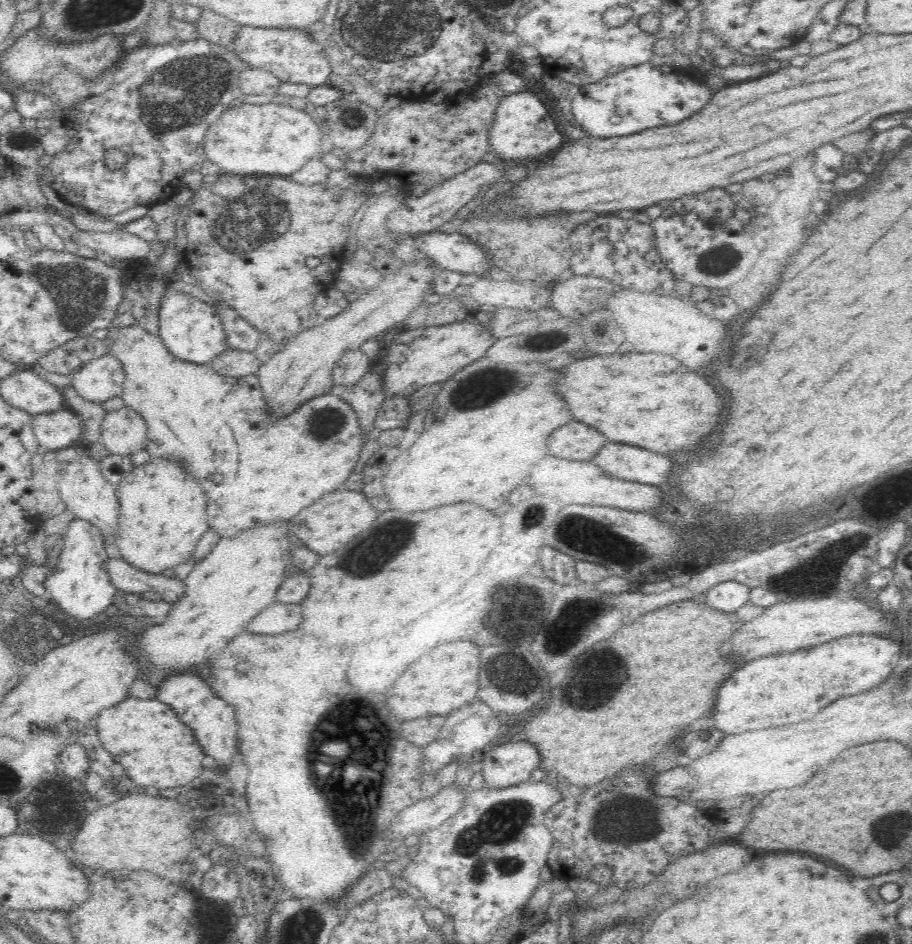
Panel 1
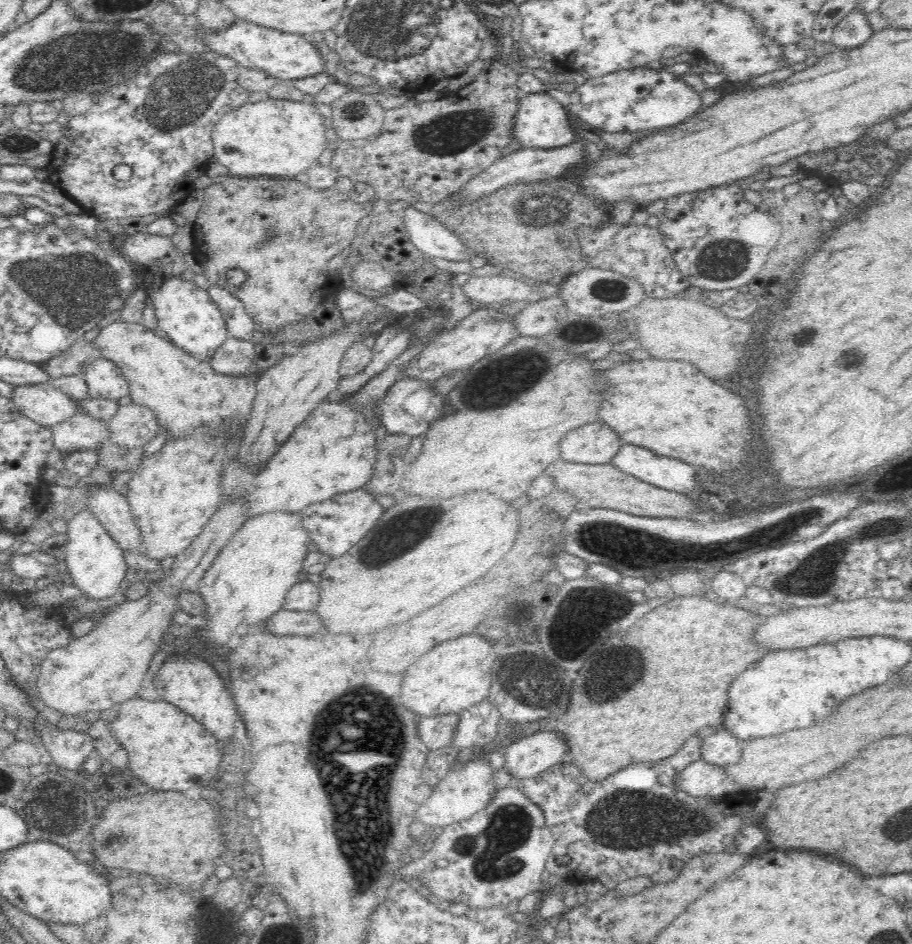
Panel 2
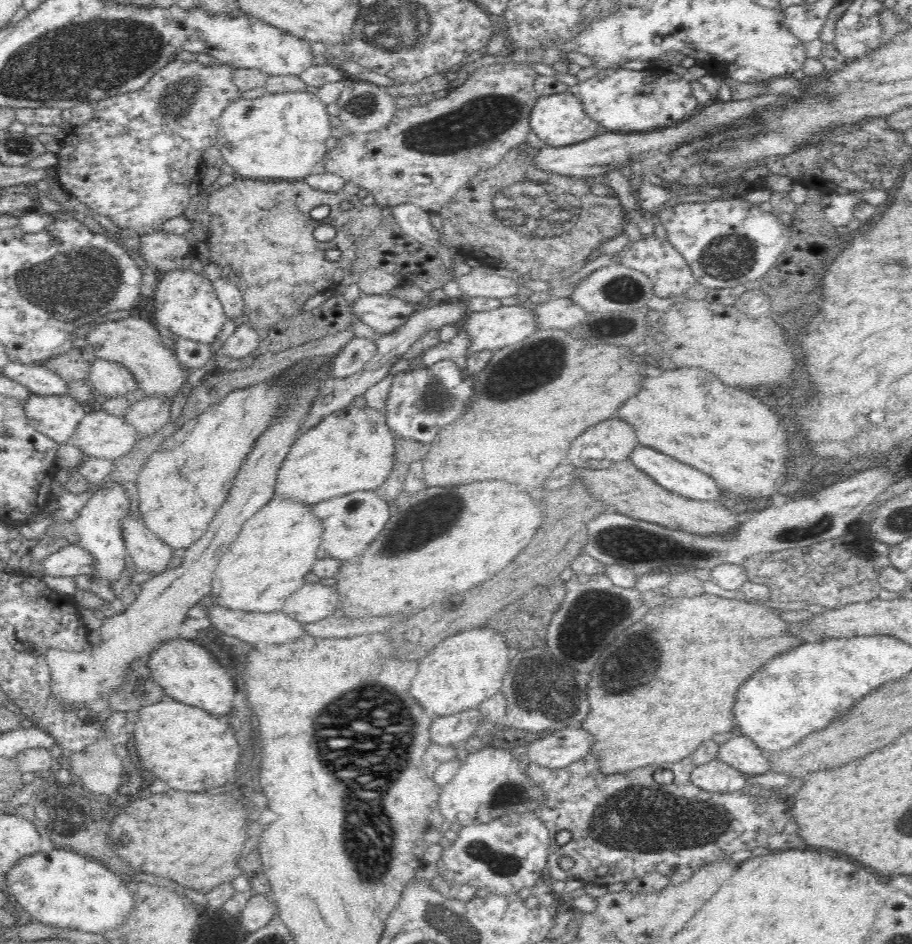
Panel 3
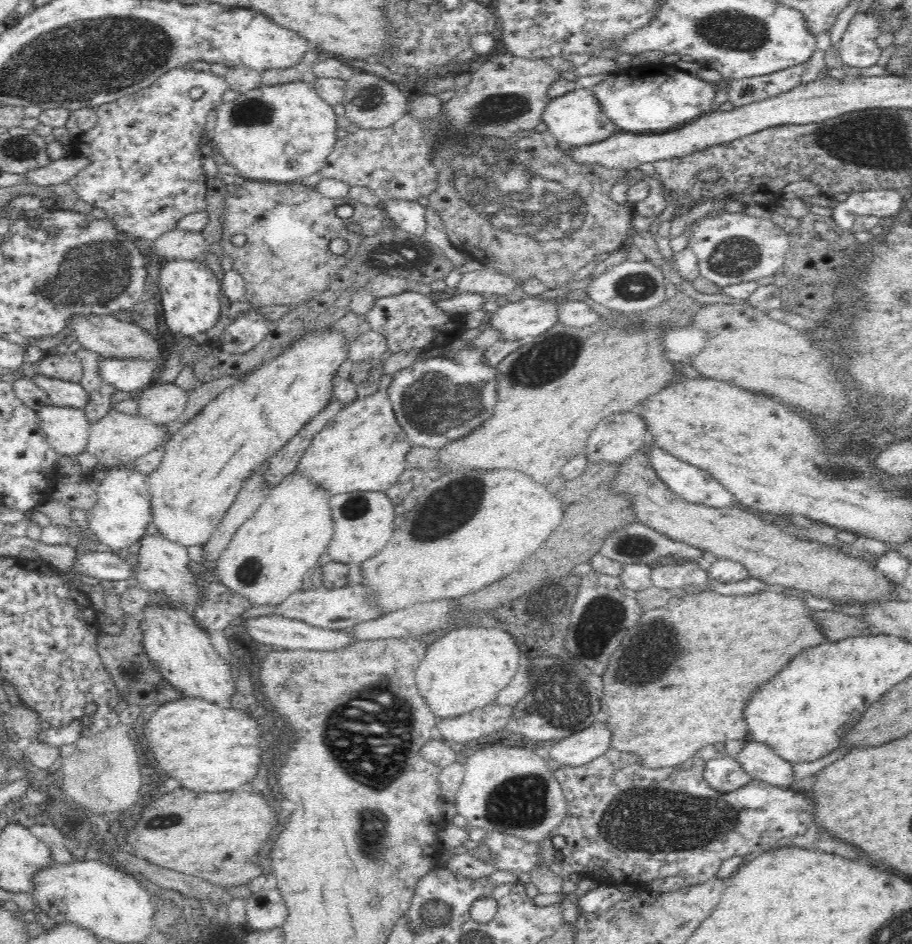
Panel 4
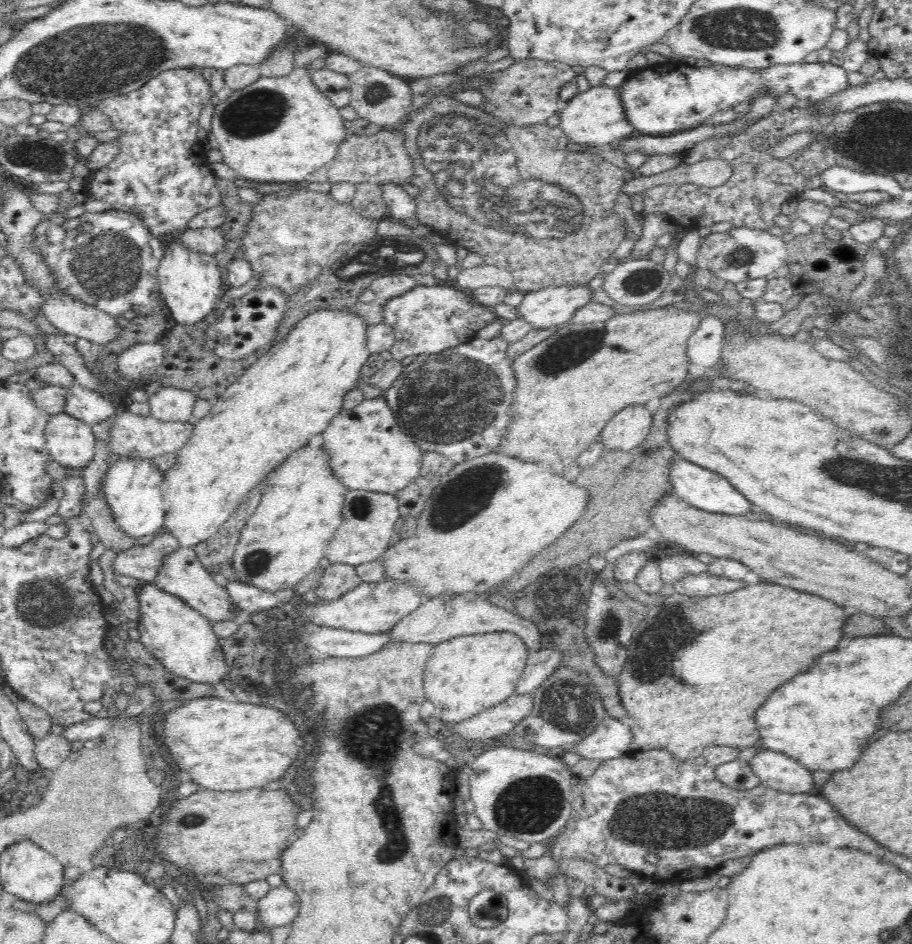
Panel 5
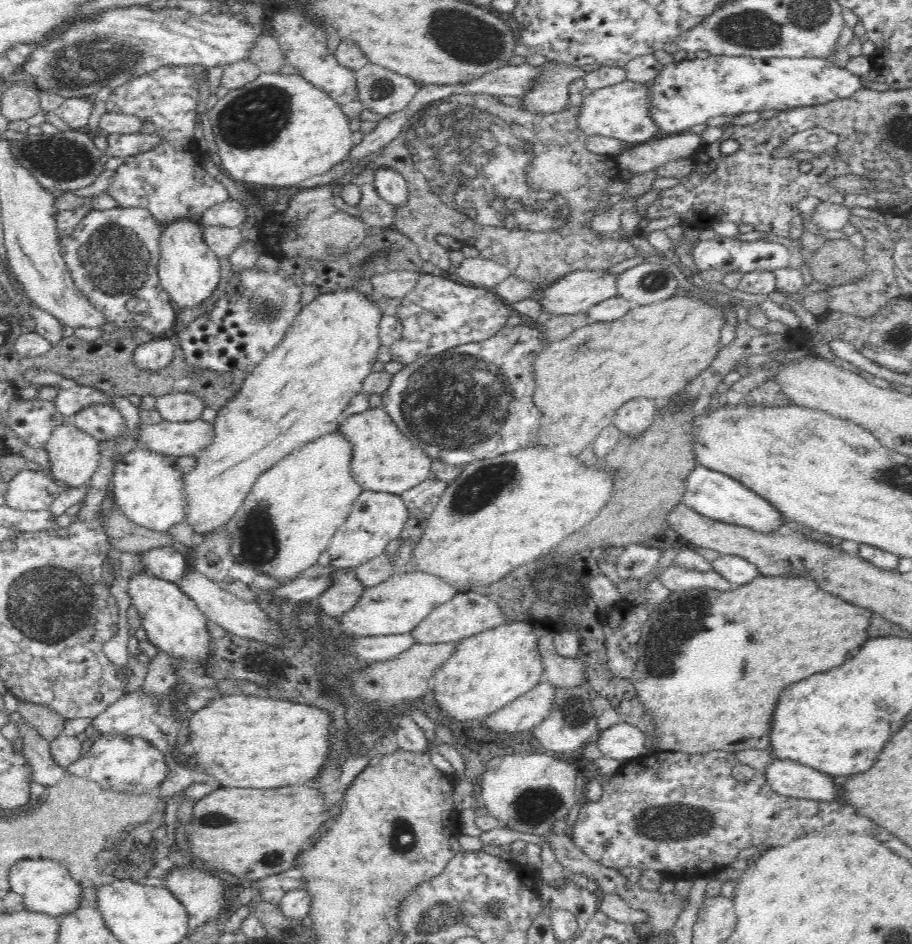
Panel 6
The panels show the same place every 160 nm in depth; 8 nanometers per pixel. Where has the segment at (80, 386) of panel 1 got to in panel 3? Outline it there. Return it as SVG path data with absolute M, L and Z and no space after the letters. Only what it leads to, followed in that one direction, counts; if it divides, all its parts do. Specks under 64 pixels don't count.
M96 359L90 367L89 377L95 392L117 397L137 389L134 375L123 365L109 360Z

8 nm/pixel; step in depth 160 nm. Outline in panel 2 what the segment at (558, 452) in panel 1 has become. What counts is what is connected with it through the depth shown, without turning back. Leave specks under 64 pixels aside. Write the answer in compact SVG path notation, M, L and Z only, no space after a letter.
M602 422L586 424L568 432L560 442L562 460L580 464L606 464L622 446L622 440L614 430Z

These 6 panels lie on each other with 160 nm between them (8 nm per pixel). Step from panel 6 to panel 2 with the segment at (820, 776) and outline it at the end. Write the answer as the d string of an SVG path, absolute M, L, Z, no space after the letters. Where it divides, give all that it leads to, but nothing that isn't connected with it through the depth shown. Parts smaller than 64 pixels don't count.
M724 729L702 741L702 759L710 764L724 766L740 760L740 740Z

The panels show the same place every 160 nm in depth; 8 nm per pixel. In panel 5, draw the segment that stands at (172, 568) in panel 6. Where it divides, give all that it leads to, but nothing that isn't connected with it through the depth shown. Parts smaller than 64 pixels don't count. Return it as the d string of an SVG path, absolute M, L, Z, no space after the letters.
M164 530L156 533L148 546L137 546L118 553L114 558L114 574L124 575L143 582L153 582L164 566L166 557L181 548L176 538Z

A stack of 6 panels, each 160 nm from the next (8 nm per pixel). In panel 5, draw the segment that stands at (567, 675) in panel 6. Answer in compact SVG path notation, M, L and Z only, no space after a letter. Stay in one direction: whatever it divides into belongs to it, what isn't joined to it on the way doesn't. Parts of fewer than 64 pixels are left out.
M468 592L460 595L445 594L431 597L425 603L422 603L416 610L413 610L409 615L404 616L390 632L390 638L400 642L410 642L418 644L438 644L444 642L448 638L452 639L456 636L472 635L479 633L507 631L512 632L522 638L522 641L527 645L531 652L540 652L544 647L540 647L540 629L529 620L520 616L514 616L508 610L502 610L493 603L488 601L483 594Z

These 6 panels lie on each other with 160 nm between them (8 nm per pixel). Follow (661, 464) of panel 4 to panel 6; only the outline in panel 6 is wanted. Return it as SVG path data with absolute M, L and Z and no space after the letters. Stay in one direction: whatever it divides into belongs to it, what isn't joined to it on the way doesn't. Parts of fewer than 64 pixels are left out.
M700 464L696 465L688 475L685 487L684 504L698 514L706 516L707 519L750 528L754 532L763 534L770 534L770 532L780 534L788 528L794 527L790 526L784 515L778 513L778 509L774 508L774 505L770 505L758 494L746 488L746 485Z

